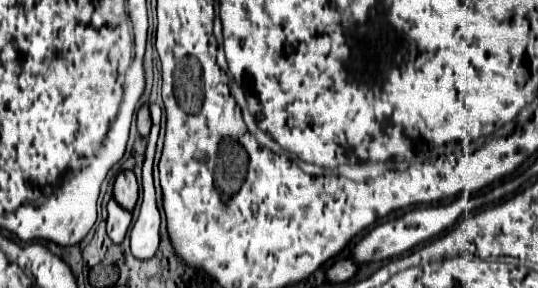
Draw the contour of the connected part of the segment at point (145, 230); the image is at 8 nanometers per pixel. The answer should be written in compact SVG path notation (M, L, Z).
M149 105L153 127L151 135L147 139L147 153L145 163L142 166L143 201L139 217L131 229L131 253L139 261L147 261L155 255L159 247L159 223L161 215L155 203L155 187L153 187L153 163L159 135L159 121L161 121L161 109L159 105Z

